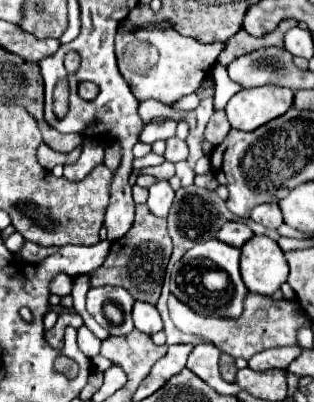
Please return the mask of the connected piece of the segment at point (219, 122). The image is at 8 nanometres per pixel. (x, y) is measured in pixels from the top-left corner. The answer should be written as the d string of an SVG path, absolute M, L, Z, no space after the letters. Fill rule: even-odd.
M218 111L218 113L214 113L212 119L208 121L208 125L206 125L206 129L204 129L204 137L206 137L208 143L212 143L212 145L216 147L216 145L220 145L220 143L224 141L224 137L228 135L228 131L230 131L228 119L226 119L224 111Z

